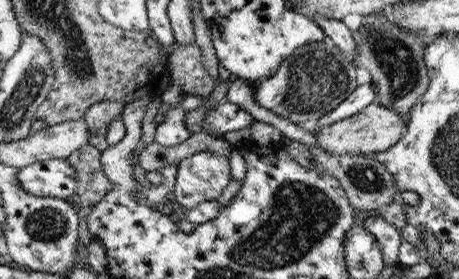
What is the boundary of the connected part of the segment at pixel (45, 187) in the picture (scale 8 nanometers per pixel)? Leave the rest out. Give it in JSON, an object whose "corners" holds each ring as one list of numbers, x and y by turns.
{"corners":[[68,157,48,159,20,168,17,180,27,194,65,199,77,193,77,174]]}

